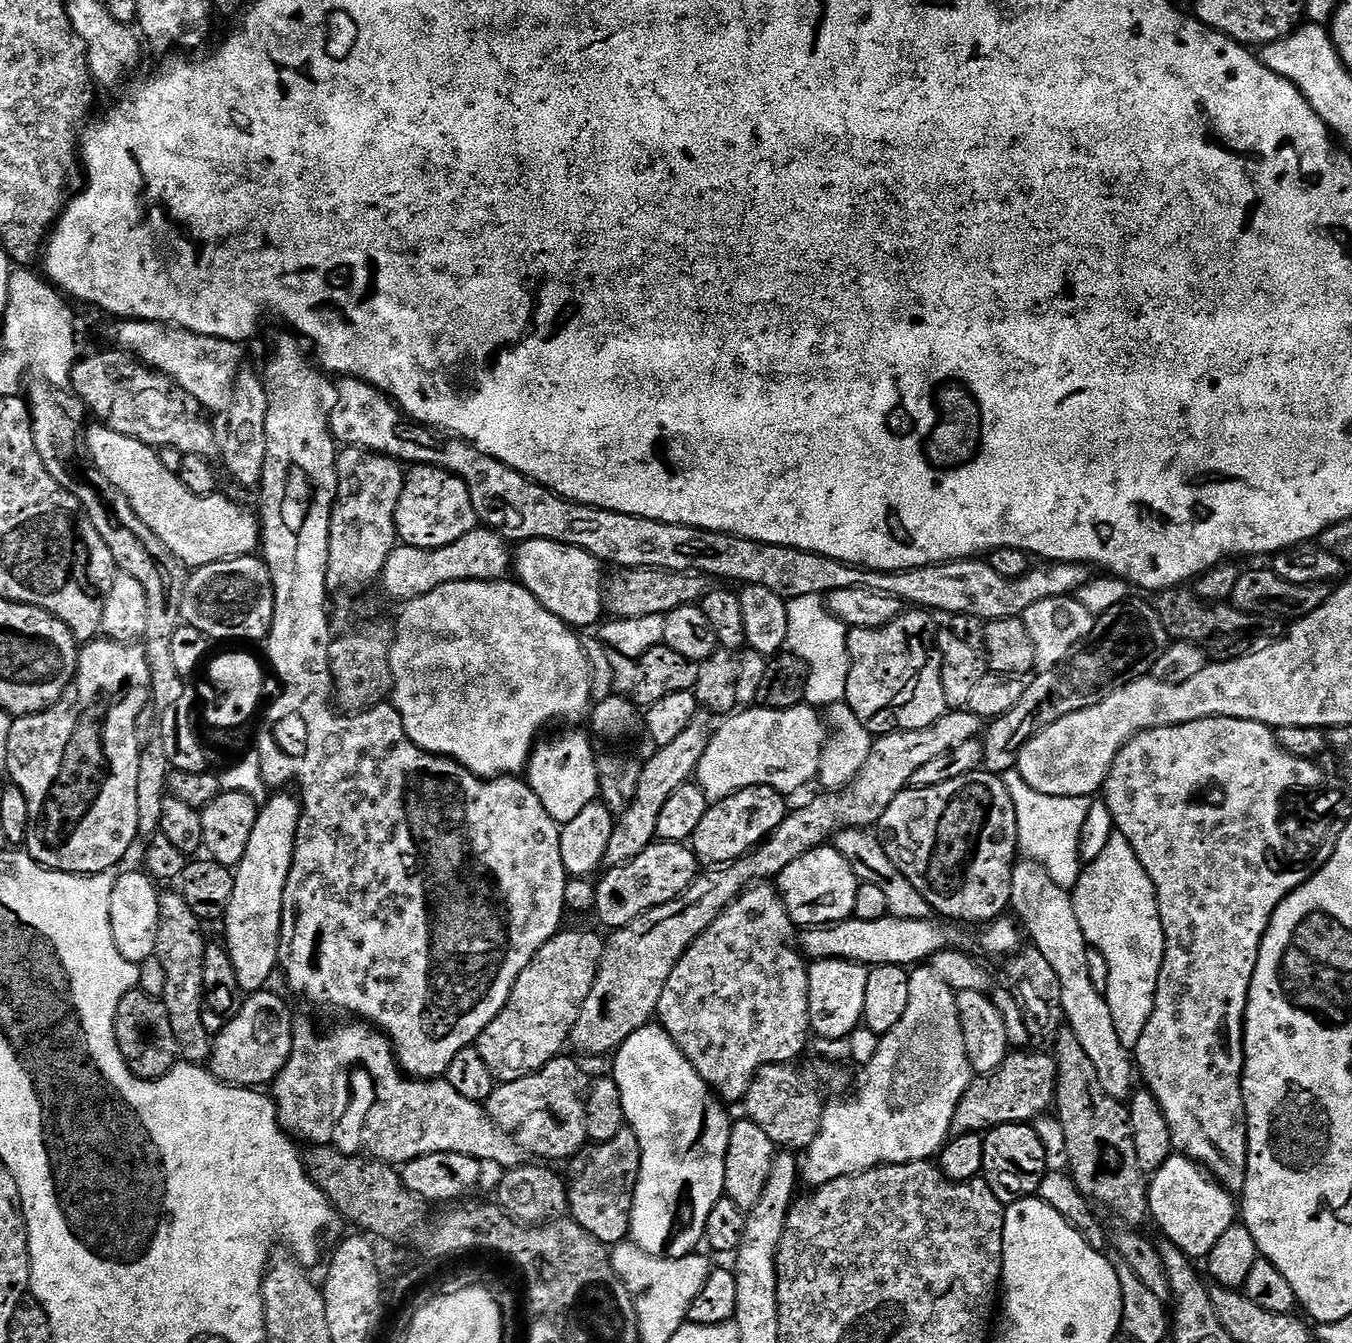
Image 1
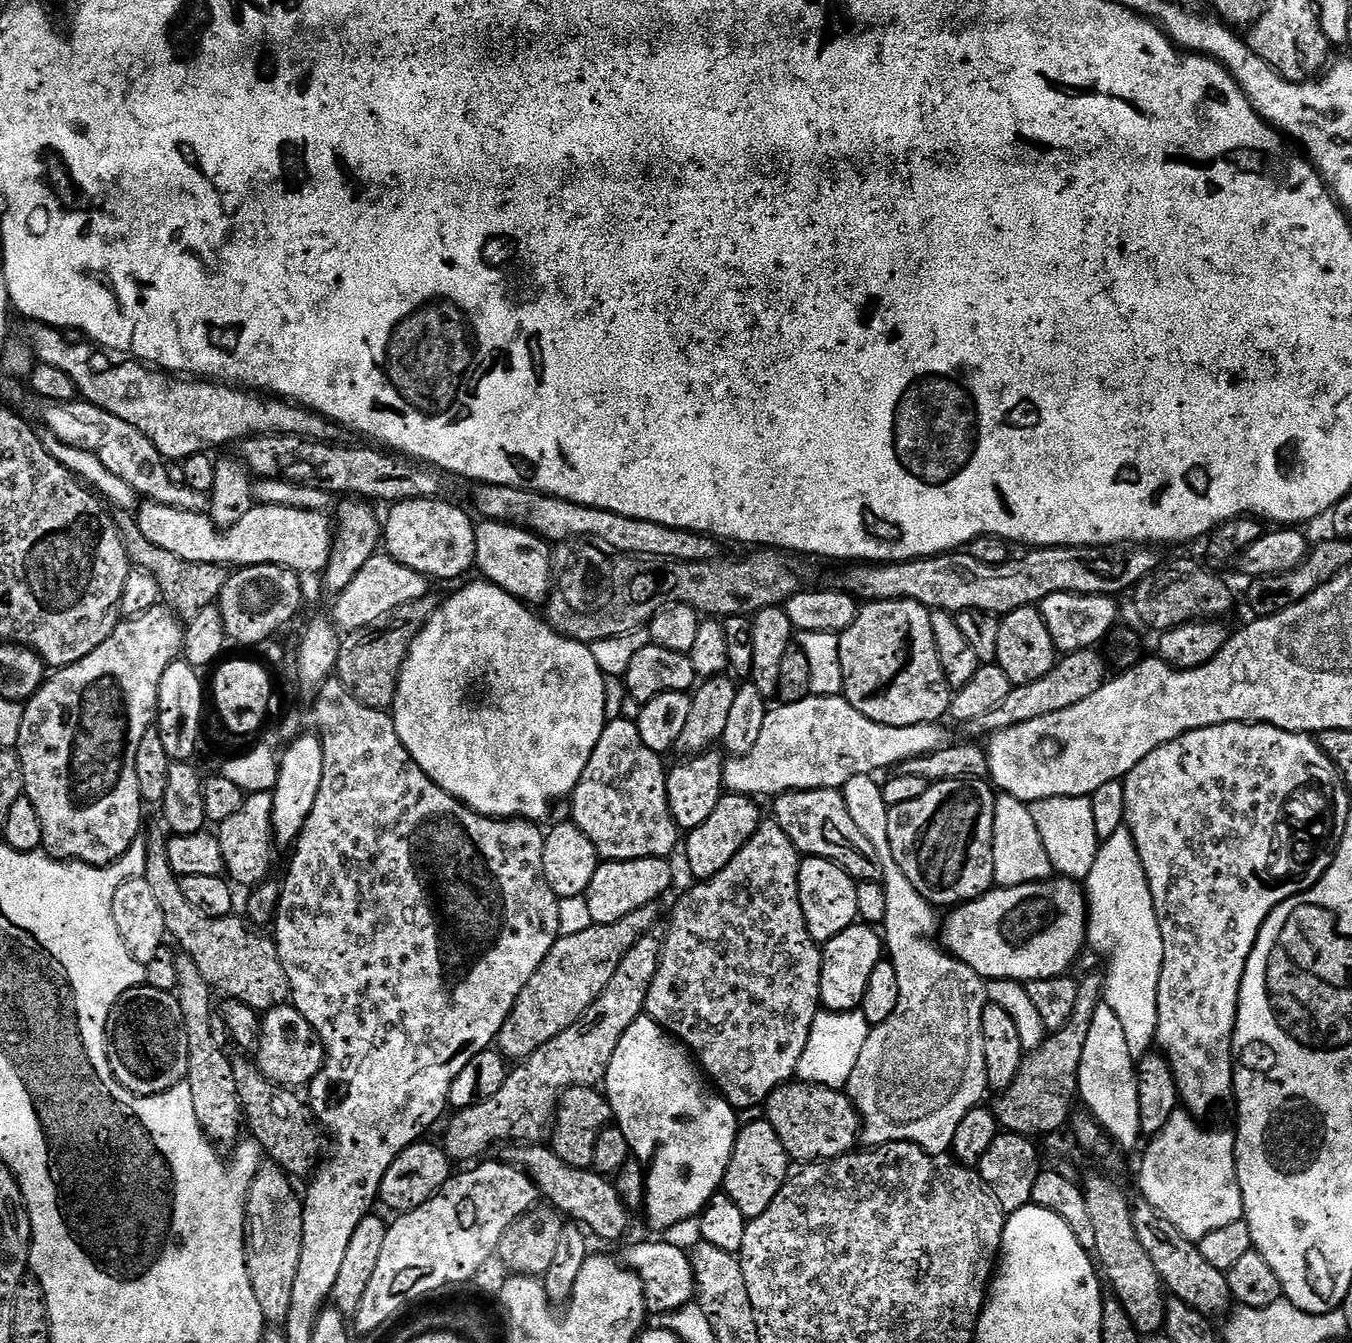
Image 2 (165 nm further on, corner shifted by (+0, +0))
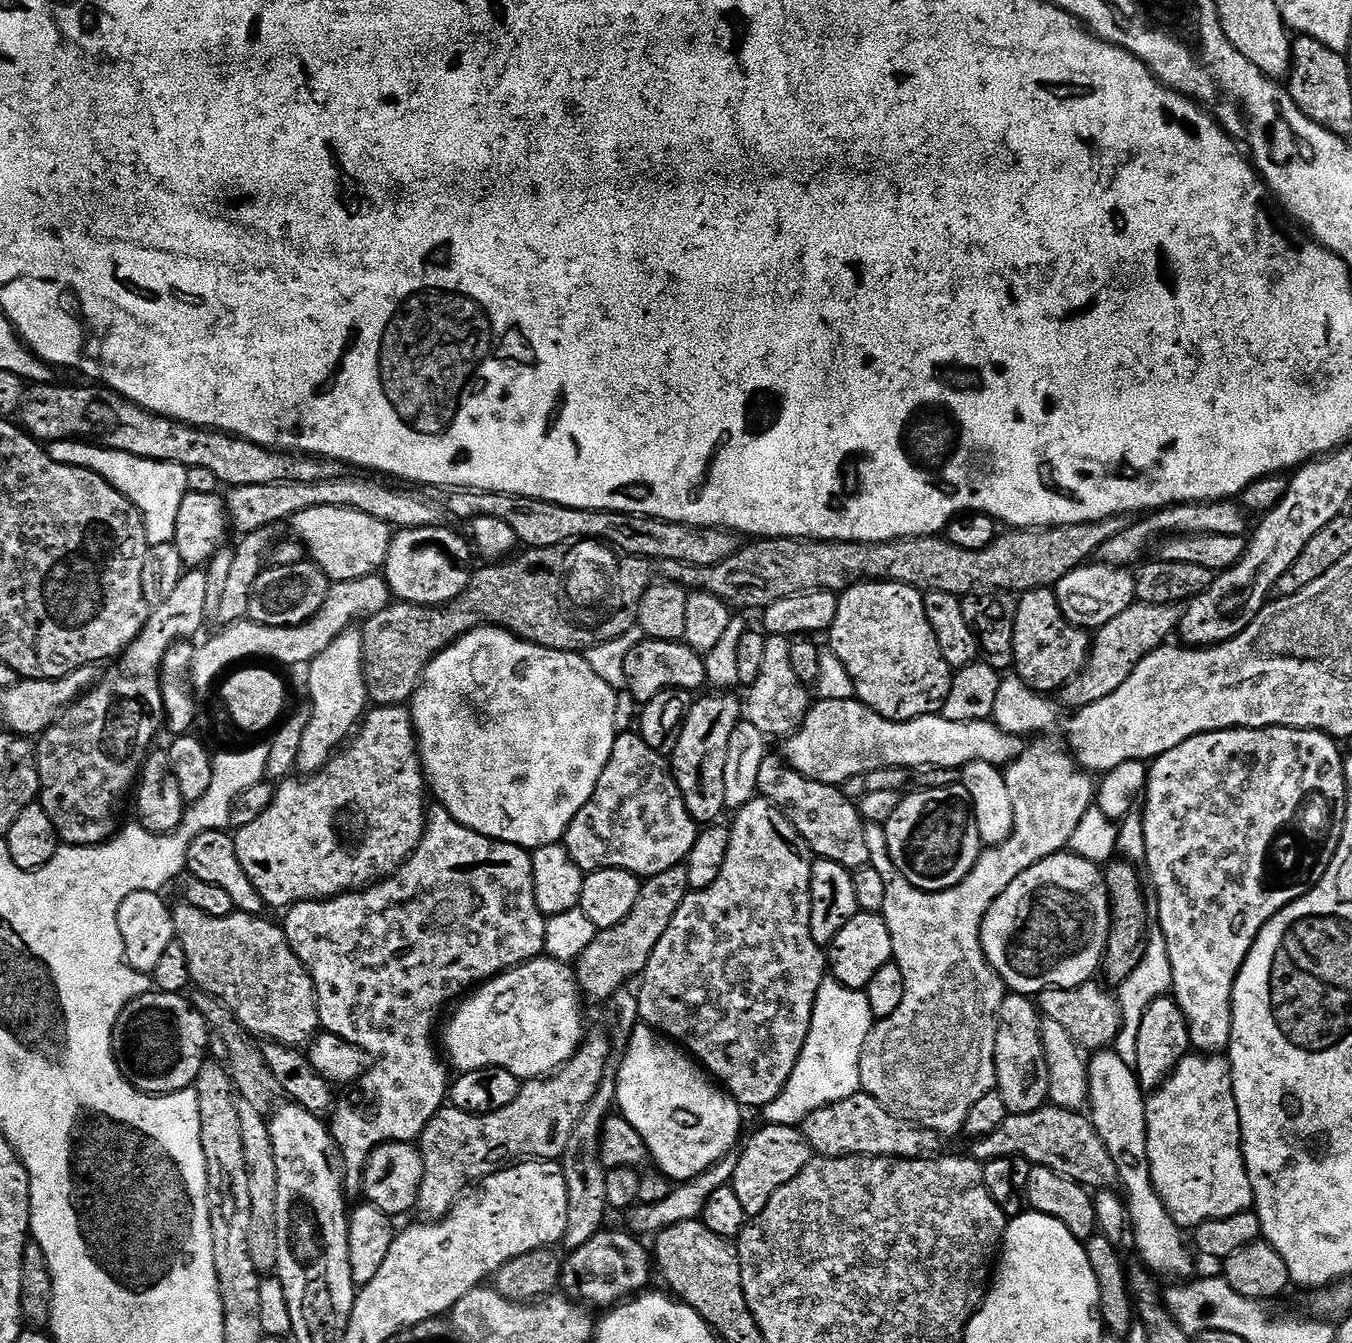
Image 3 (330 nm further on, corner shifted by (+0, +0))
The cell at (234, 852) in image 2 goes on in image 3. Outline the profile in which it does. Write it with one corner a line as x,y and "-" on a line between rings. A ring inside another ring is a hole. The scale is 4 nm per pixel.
399,704
385,708
373,707
363,717
362,723
355,729
354,735
347,741
343,751
333,756
321,772
308,774
303,778
285,778
279,781
276,784
274,802
270,802
266,814
260,815
255,822
250,822
250,826
235,829
234,839
238,862
242,862
242,870
246,870
246,878
250,878
250,882
254,882
254,890
258,890
258,894
262,894
265,905
269,909
287,910
293,904
303,900
329,900
331,896
339,896
341,892
361,891
388,876
393,876
412,857
414,850
422,842
424,826
428,818
428,808
426,803
424,804
424,792
426,796
426,777
420,763
420,749
416,730
412,726
411,711

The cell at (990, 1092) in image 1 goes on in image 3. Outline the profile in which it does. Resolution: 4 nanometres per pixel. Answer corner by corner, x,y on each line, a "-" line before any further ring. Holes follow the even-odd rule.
1116,858
1111,861
1103,869
1104,881
1106,882
1106,890
1110,898
1110,910
1112,911
1112,921
1110,922
1110,934
1106,942
1106,954
1102,965
1102,980
1105,985
1119,986
1122,982
1126,982
1126,978
1130,978
1130,974
1134,974
1134,970
1138,970
1138,966
1142,962
1142,958
1148,949
1148,934
1150,931
1150,923
1148,924
1148,916
1150,920
1150,900
1144,897
1144,888
1146,892
1146,880
1136,869
1135,863
1129,862
1124,858

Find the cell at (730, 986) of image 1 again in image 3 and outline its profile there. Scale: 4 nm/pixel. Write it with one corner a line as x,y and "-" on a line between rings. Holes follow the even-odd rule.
763,798
751,800
749,804
739,808
735,816
736,821
730,824
730,846
726,850
726,862
722,862
722,870
718,878
714,878
714,882
708,888
689,891
682,906
678,906
678,914
674,914
674,922
670,922
666,934
662,934
658,946
654,946
654,954
650,954
650,962
646,962
643,973
639,977
640,988
638,987
636,1001
638,1016
643,1023
687,1049
719,1081
723,1091
727,1092
737,1104
745,1109
760,1110
771,1100
778,1098
790,1074
794,1074
794,1066
806,1046
806,1038
810,1034
810,1022
814,1014
814,1002
818,998
818,990
824,985
826,979
826,952
821,944
814,942
814,934
810,930
814,857
802,834
798,834
798,830
794,830
790,821
769,800

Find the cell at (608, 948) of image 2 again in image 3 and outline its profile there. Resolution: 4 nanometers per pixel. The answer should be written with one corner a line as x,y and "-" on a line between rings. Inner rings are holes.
687,863
670,866
670,870
662,870
662,874
649,876
641,883
632,913
622,918
618,926
603,929
575,961
576,980
585,1001
603,1005
627,985
624,984
627,980
635,981
643,973
650,954
654,954
654,946
658,946
662,934
666,934
670,922
674,922
674,914
678,914
678,906
682,906
689,891

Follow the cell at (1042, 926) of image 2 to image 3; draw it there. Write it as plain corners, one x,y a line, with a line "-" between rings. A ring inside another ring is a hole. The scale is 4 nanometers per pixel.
1065,850
1030,866
998,894
982,922
980,941
988,965
1003,978
1005,989
1032,998
1047,988
1077,988
1089,983
1095,977
1092,975
1101,971
1111,921
1110,898
1101,865

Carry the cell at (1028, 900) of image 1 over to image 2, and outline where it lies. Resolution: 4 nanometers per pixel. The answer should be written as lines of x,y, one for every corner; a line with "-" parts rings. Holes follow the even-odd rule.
1000,794
994,806
994,878
1002,888
1026,886
1034,882
1053,879
1050,854
1042,846
1042,834
1038,834
1038,822
1034,822
1031,807
1024,801

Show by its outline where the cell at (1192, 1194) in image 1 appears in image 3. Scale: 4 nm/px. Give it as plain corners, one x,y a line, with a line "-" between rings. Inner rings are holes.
1189,1054
1184,1061
1175,1068
1171,1078
1164,1083
1158,1091
1147,1097
1144,1109
1146,1110
1146,1130
1148,1131
1148,1157
1150,1158
1150,1174
1152,1185
1156,1188
1160,1200
1166,1206
1170,1218
1181,1230
1194,1230
1202,1222
1210,1222
1214,1218
1230,1218
1230,1214
1249,1211
1253,1207
1252,1187
1250,1178
1246,1174
1244,1165
1244,1151
1240,1141
1240,1119
1238,1118
1238,1106
1234,1098
1234,1086
1232,1085
1232,1065
1220,1054

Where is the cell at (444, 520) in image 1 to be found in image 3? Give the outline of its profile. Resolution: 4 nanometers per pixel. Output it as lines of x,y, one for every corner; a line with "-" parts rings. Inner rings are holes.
446,527
402,528
393,535
382,575
397,601
435,606
458,598
466,590
470,575
468,559
474,552
466,540

